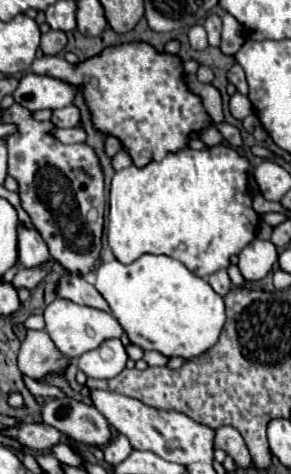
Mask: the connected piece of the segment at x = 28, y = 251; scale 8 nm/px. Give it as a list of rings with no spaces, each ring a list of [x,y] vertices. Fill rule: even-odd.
[[[22,222],[18,224],[18,262],[24,268],[38,266],[50,260],[48,246],[44,244],[42,236],[38,236],[36,228],[26,228]]]

